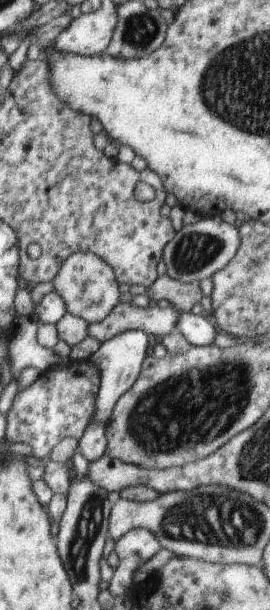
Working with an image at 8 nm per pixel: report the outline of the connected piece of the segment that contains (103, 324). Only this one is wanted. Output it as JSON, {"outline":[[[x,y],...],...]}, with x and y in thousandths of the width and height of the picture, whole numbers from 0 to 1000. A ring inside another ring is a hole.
{"outline":[[[489,495],[437,497],[381,526],[326,533],[326,549],[374,564],[485,541],[522,541],[585,556],[648,541],[667,513],[633,500],[519,505]]]}

